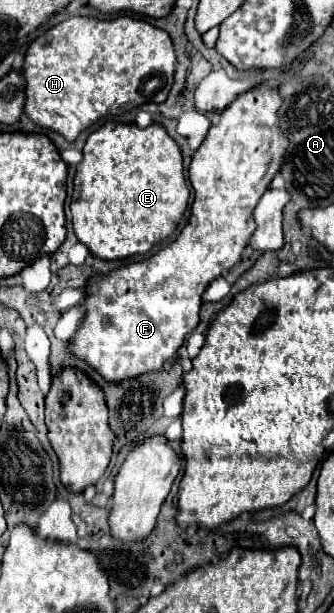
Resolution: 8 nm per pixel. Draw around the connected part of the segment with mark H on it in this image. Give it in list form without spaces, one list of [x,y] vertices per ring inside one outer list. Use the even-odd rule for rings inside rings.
[[[75,16],[53,26],[49,34],[51,40],[35,38],[31,42],[23,64],[27,80],[25,112],[39,126],[51,128],[73,142],[83,130],[93,126],[103,116],[123,114],[145,102],[165,102],[173,86],[177,66],[173,40],[165,30],[131,16],[117,16],[109,20]]]

